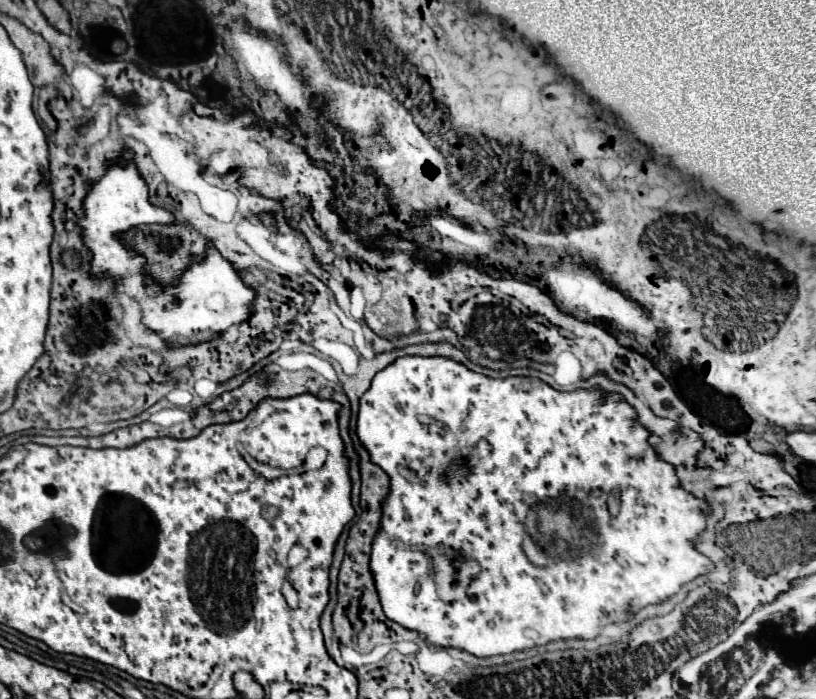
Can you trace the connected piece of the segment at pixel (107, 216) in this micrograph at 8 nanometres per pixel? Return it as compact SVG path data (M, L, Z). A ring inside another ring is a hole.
M122 150L120 158L124 164L110 162L104 176L94 182L82 202L82 218L78 220L82 242L92 254L90 260L90 276L94 278L112 278L114 290L120 294L128 294L132 300L140 304L142 310L142 324L156 332L164 342L168 344L180 344L180 346L192 346L202 344L218 338L228 326L240 326L250 318L250 304L256 298L254 288L246 286L240 270L234 268L232 262L228 262L218 248L208 242L206 252L202 260L194 260L180 276L176 284L158 284L152 276L146 274L146 258L128 248L120 236L128 232L134 226L140 224L174 224L176 218L170 210L154 206L148 196L148 184L140 176L134 154L130 150ZM218 286L218 292L226 294L230 300L230 308L218 314L218 318L210 318L204 310L204 296L214 294L214 288Z

